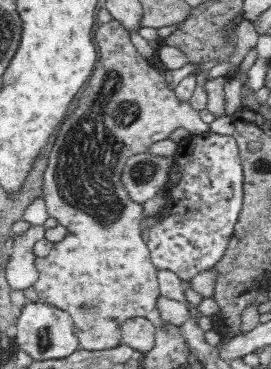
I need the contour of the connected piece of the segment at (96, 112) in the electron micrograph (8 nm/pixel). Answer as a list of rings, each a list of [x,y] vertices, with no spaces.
[[[111,20],[108,23],[98,25],[96,30],[96,45],[100,48],[100,59],[96,63],[95,70],[92,71],[91,78],[88,80],[86,86],[80,91],[80,99],[76,101],[76,109],[72,115],[68,115],[68,119],[62,123],[60,131],[58,131],[58,137],[56,137],[56,143],[53,143],[51,151],[48,157],[48,165],[44,173],[44,193],[43,199],[47,207],[47,213],[49,217],[54,217],[58,223],[66,229],[69,233],[59,242],[53,243],[50,253],[46,257],[34,258],[34,267],[38,270],[39,278],[34,285],[34,291],[38,295],[38,301],[42,305],[48,305],[55,307],[57,310],[68,312],[73,319],[75,326],[75,335],[79,340],[79,348],[83,351],[103,351],[113,349],[121,346],[121,323],[130,318],[146,317],[150,311],[154,311],[156,307],[156,300],[161,296],[159,292],[159,279],[157,278],[157,270],[144,241],[143,235],[140,233],[140,222],[144,217],[144,205],[136,203],[132,200],[124,182],[122,182],[122,171],[126,165],[127,159],[130,159],[133,155],[138,155],[144,152],[148,152],[148,149],[154,145],[154,143],[170,138],[172,133],[178,131],[178,129],[184,129],[192,134],[202,134],[209,131],[210,126],[206,122],[201,120],[200,112],[191,105],[190,100],[184,100],[180,98],[174,89],[168,87],[168,83],[162,73],[158,73],[158,69],[154,68],[146,58],[138,53],[138,50],[132,44],[130,40],[130,34],[126,31],[120,23],[116,20]]]

